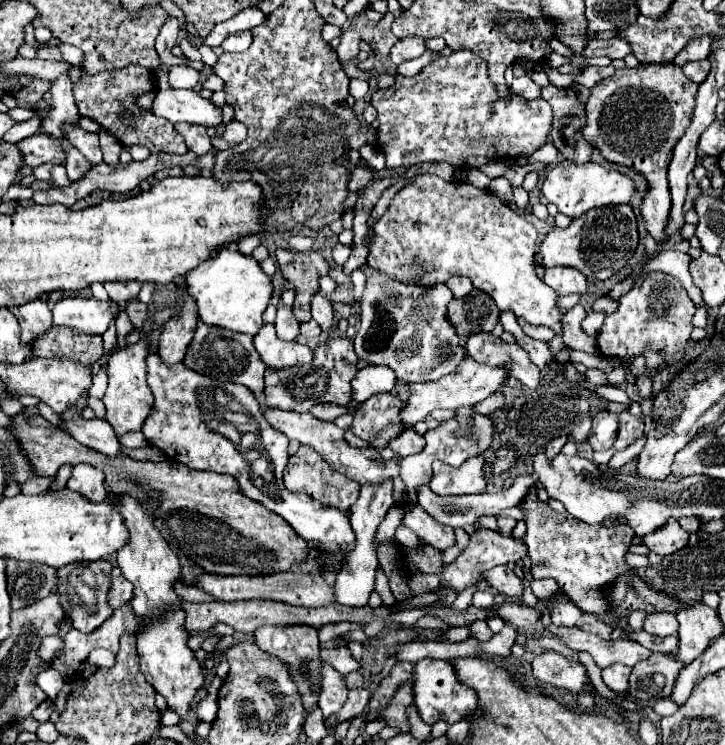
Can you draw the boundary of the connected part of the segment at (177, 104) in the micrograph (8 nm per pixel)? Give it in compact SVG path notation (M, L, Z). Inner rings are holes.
M160 67L160 91L154 97L152 113L168 119L170 123L196 123L204 127L222 125L222 109L212 103L212 99L204 99L196 91L174 89L168 83L168 71Z

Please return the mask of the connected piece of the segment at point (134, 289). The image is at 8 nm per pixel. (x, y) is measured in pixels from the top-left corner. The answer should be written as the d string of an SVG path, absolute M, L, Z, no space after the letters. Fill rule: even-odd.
M128 281L128 283L104 283L104 287L106 287L106 291L108 291L108 295L110 295L112 301L124 303L124 301L128 301L128 299L134 299L134 297L140 293L142 283L138 283L138 281Z

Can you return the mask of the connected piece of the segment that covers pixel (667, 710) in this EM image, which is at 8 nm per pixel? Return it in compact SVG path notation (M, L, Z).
M662 697L662 699L654 705L654 711L656 711L658 715L662 715L662 717L676 713L676 709L678 709L678 705L676 705L670 697Z

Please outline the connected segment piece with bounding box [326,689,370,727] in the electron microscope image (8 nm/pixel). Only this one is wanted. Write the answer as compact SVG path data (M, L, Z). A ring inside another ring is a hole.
M356 689L356 691L352 691L352 693L348 695L344 707L342 707L336 715L330 715L330 717L326 719L326 725L330 727L330 725L338 725L338 723L342 723L342 721L350 721L350 719L358 717L360 713L366 711L368 701L370 701L370 689Z

